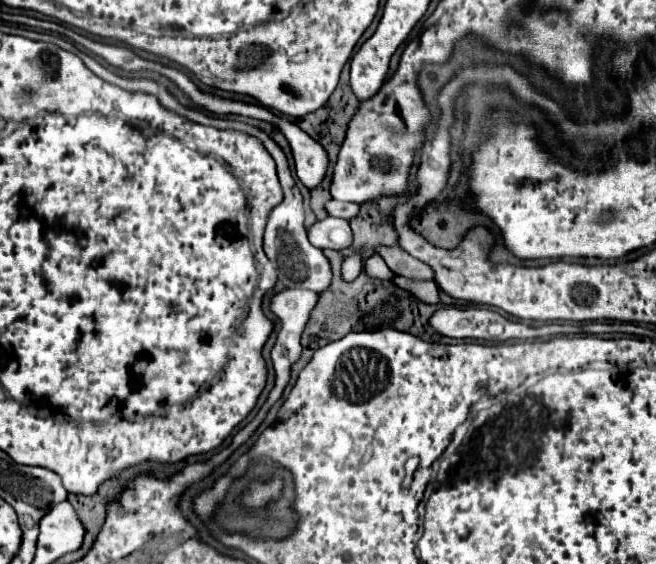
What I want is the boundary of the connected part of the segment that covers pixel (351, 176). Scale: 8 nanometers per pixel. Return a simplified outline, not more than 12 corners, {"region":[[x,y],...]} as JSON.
{"region":[[381,94],[361,102],[331,196],[401,196],[413,148],[383,136]]}

